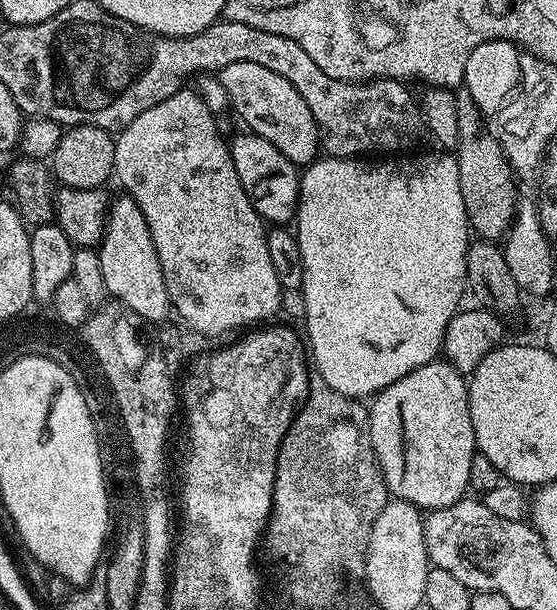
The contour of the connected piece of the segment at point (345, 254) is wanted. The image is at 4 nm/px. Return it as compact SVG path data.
M451 152L439 153L443 154L423 154L420 158L395 156L390 159L392 162L371 162L363 156L349 158L320 156L302 171L299 180L299 208L293 230L298 237L304 266L301 289L305 296L307 313L305 338L309 343L309 358L314 369L323 377L325 384L333 388L333 392L341 392L350 398L367 400L389 384L401 380L401 376L409 376L409 372L440 357L445 328L449 328L449 320L453 320L453 316L459 313L461 309L459 301L462 300L463 294L465 298L469 227L465 200L461 200L461 172L457 172L455 155Z

